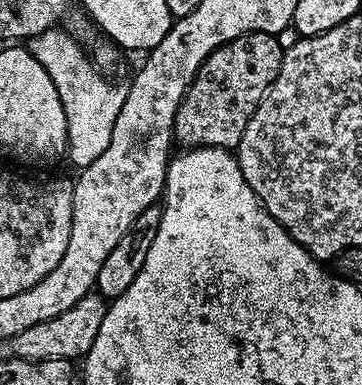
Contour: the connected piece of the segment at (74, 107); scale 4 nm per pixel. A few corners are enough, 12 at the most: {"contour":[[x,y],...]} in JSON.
{"contour":[[61,30],[28,40],[83,168],[111,145],[126,88]]}

